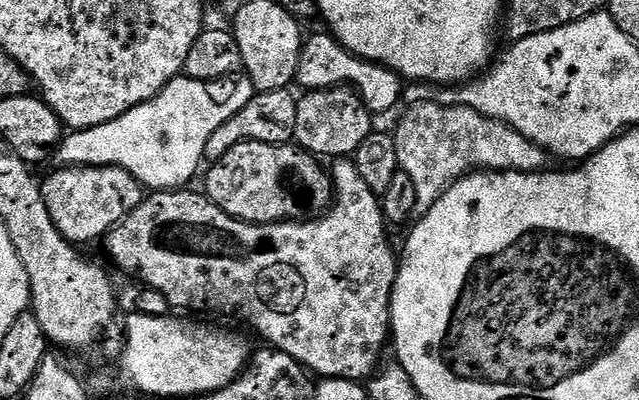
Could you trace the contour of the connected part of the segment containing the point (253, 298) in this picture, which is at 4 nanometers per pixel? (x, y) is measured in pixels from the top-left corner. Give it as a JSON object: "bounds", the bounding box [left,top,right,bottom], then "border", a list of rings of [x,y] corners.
{"bounds":[104,161,400,383],"border":[[[335,161],[332,166],[332,181],[336,191],[336,201],[325,214],[311,217],[309,220],[273,222],[272,224],[242,222],[238,218],[228,216],[228,212],[224,212],[217,204],[211,202],[205,193],[193,194],[193,189],[190,188],[160,190],[143,197],[141,204],[106,235],[104,245],[106,245],[107,252],[110,253],[111,260],[120,269],[135,274],[142,281],[143,287],[156,292],[164,292],[164,296],[168,296],[168,304],[175,311],[207,310],[210,314],[231,314],[232,317],[247,322],[266,341],[263,343],[292,356],[301,366],[305,366],[307,371],[322,378],[347,378],[349,382],[361,383],[363,380],[369,379],[379,369],[380,363],[383,361],[383,359],[381,360],[382,353],[388,350],[388,343],[392,338],[390,297],[394,291],[394,281],[398,275],[400,258],[396,250],[394,254],[393,248],[390,247],[390,238],[386,235],[388,223],[382,214],[382,203],[379,195],[374,194],[372,188],[368,188],[368,184],[364,182],[364,176],[360,176],[354,161]]]}

